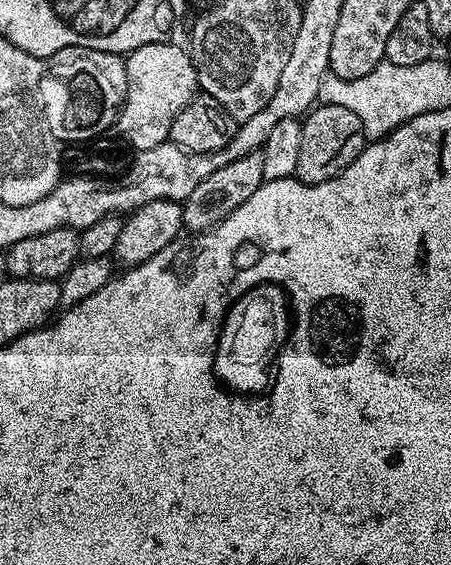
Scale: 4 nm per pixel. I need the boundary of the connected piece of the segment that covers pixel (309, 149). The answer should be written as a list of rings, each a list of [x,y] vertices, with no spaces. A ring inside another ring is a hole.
[[[315,104],[309,113],[301,118],[300,155],[296,162],[294,176],[299,181],[315,185],[340,175],[366,148],[364,123],[348,107]]]

